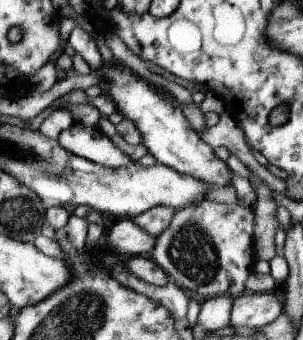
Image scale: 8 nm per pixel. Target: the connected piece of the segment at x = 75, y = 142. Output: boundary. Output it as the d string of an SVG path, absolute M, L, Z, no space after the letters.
M74 124L59 136L58 142L62 148L77 157L110 167L112 170L127 167L133 162L97 127L81 127Z

